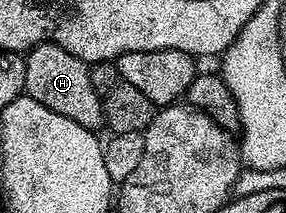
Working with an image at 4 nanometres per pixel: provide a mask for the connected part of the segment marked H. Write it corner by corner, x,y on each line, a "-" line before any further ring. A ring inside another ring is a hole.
48,42
26,53
25,92
41,102
41,106
65,114
65,118
73,118
73,122
79,122
81,126
92,130
104,127
103,102
97,90
93,90
93,82
89,82
88,61
69,54
69,50
61,46

